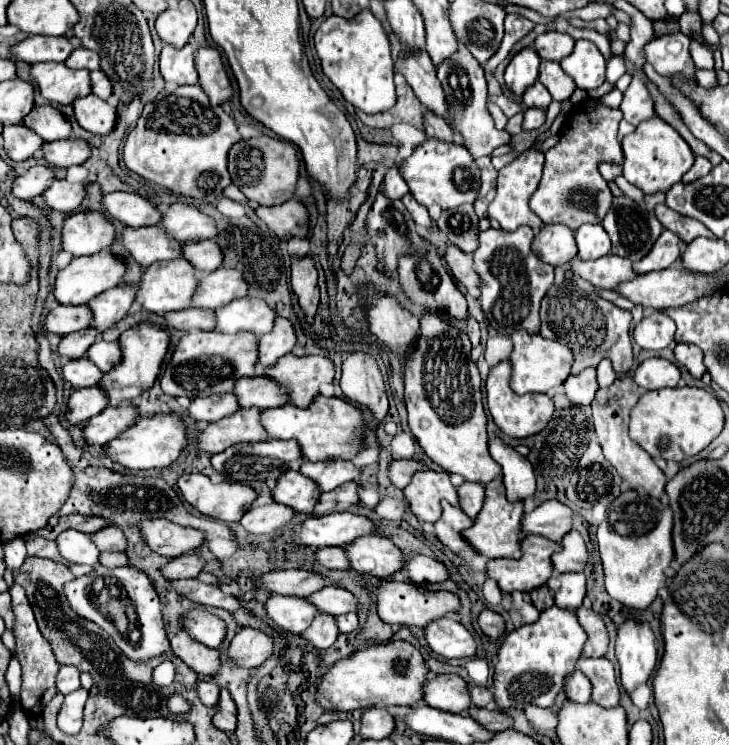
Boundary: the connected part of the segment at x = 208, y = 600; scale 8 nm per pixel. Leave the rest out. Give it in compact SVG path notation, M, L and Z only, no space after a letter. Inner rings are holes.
M179 579L179 581L173 581L173 587L181 595L185 595L187 599L191 599L195 603L201 603L201 605L221 607L221 609L227 609L231 613L239 611L239 607L241 607L241 603L239 603L237 597L223 593L217 585L201 583L199 579Z

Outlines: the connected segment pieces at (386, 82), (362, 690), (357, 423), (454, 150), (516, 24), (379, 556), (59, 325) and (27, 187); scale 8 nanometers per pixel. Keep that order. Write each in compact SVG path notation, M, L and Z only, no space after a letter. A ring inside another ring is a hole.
M361 11L353 19L331 15L317 29L315 49L321 59L323 73L331 83L343 93L343 97L357 109L365 113L383 113L395 105L395 85L393 85L393 59L391 45L383 23L369 11Z
M387 641L367 645L355 651L351 657L335 663L319 683L317 701L325 709L351 711L387 705L415 707L423 701L423 685L427 681L427 667L421 653L407 641Z
M319 395L307 409L299 409L295 405L267 409L261 415L261 423L267 429L269 437L273 439L299 441L303 457L309 461L353 459L363 449L363 441L365 441L365 435L363 435L365 419L363 419L361 409L339 397Z
M427 139L419 145L413 155L401 163L401 175L415 199L425 207L437 203L443 209L453 209L463 203L473 203L479 193L479 167L471 153L465 147L439 139Z
M509 13L507 19L505 19L505 37L503 37L503 43L499 47L499 51L489 59L487 63L487 71L493 71L497 67L497 63L501 63L513 49L513 45L523 39L529 31L533 31L535 23L531 23L529 19L521 17L519 13Z
M371 537L359 539L359 543L351 543L345 547L351 569L371 575L377 579L391 579L405 567L405 555L401 549L387 537Z
M57 305L47 321L45 329L59 335L69 335L73 331L87 329L93 321L93 311L87 305Z
M35 165L29 171L25 171L23 175L19 175L13 183L13 195L19 199L27 199L31 201L33 197L41 195L51 181L55 179L55 169L49 165Z

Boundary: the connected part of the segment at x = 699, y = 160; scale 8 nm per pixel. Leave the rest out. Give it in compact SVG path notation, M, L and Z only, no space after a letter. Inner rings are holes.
M695 157L695 163L693 163L693 167L683 175L683 181L685 183L691 183L691 181L695 181L695 179L701 179L703 175L707 175L709 171L711 171L711 163L709 163L709 159L705 159L705 157Z

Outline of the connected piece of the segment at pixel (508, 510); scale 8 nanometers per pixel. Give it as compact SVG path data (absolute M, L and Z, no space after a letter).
M495 477L493 481L485 483L485 507L475 519L475 525L469 527L463 535L465 539L485 557L497 559L497 557L509 557L519 559L523 555L521 551L521 519L523 519L523 501L509 503L505 497L505 485L501 477Z

